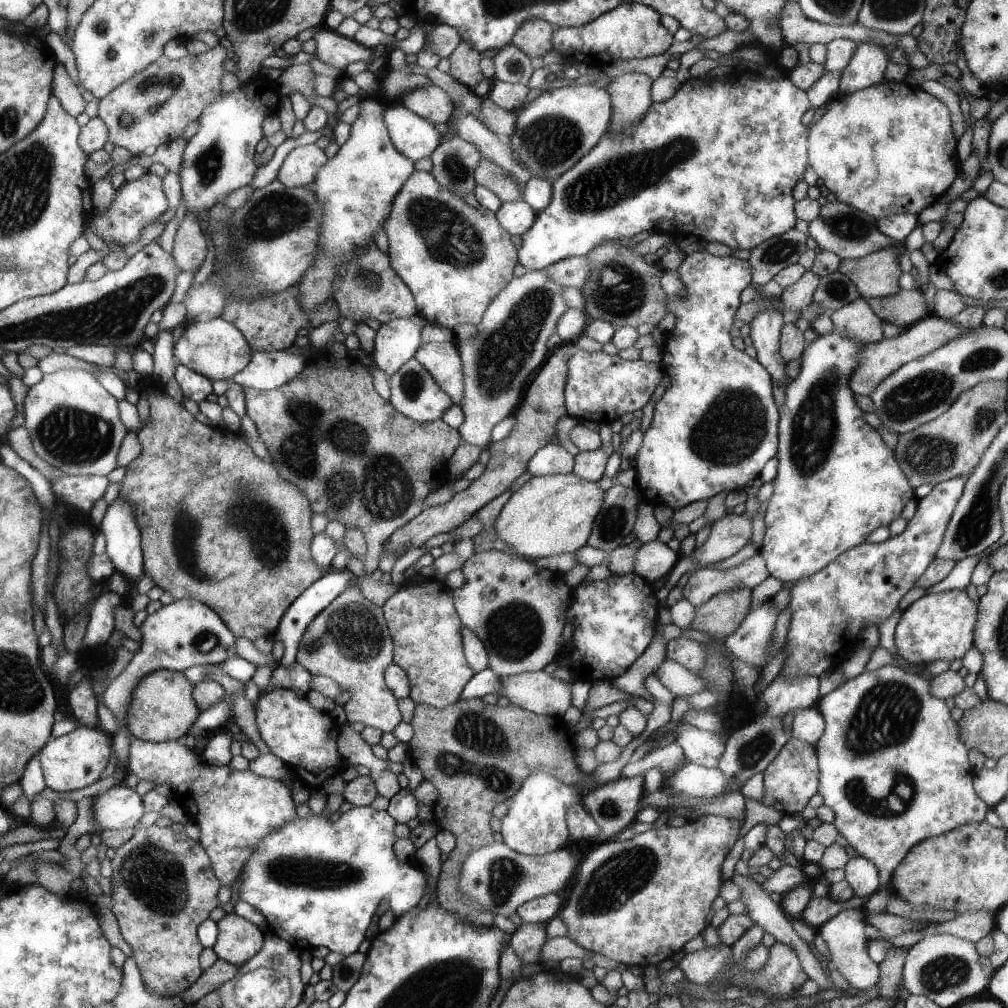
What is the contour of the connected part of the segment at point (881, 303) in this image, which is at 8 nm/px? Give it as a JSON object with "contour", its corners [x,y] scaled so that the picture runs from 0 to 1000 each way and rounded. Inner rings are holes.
{"contour":[[[894,287],[880,295],[863,295],[860,301],[869,313],[896,325],[925,311],[917,292],[909,287]]]}

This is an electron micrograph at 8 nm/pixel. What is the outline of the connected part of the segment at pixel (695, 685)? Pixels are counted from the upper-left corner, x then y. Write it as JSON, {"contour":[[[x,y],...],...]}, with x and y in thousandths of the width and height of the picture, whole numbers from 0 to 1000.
{"contour":[[[659,653],[649,669],[665,685],[669,691],[683,691],[702,683],[702,678],[693,669],[685,667],[678,659]]]}

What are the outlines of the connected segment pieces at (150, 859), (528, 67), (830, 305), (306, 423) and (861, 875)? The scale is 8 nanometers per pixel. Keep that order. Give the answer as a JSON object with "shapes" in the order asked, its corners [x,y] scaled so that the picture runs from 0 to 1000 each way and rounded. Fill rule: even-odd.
{"shapes":[[[[154,817],[146,821],[143,820],[142,822],[135,823],[133,829],[131,829],[123,839],[120,839],[116,843],[116,847],[111,853],[111,860],[113,863],[111,870],[111,889],[114,895],[110,902],[118,913],[122,931],[132,941],[131,949],[135,953],[137,962],[141,967],[143,974],[147,977],[147,980],[151,982],[151,986],[161,987],[166,990],[178,988],[182,982],[190,978],[192,973],[196,972],[201,966],[201,962],[198,959],[198,945],[202,939],[200,938],[198,932],[195,930],[195,921],[200,914],[206,912],[208,905],[216,899],[216,891],[214,891],[214,887],[216,887],[216,883],[218,883],[218,875],[216,875],[214,863],[209,854],[209,848],[205,846],[205,843],[202,843],[202,840],[198,835],[194,835],[183,826],[179,827],[171,824],[170,820],[158,820]]],[[[506,45],[502,48],[497,49],[488,58],[491,64],[491,79],[523,84],[530,71],[527,59],[513,46]]],[[[829,268],[813,276],[807,300],[820,309],[830,309],[853,294],[850,284],[841,274]]],[[[313,349],[311,354],[305,357],[304,363],[292,377],[286,378],[284,381],[267,388],[257,388],[248,384],[242,384],[241,390],[243,393],[245,412],[252,418],[258,430],[258,435],[262,438],[269,452],[269,458],[274,462],[278,472],[282,473],[286,478],[291,478],[294,482],[298,483],[298,486],[301,486],[305,490],[312,509],[320,509],[327,517],[334,516],[341,520],[343,525],[356,524],[361,529],[362,535],[364,536],[364,547],[361,550],[360,556],[363,569],[358,573],[352,572],[351,579],[353,579],[355,584],[358,585],[358,588],[367,597],[379,602],[383,595],[398,582],[398,580],[389,577],[379,579],[378,575],[371,576],[368,573],[369,568],[375,563],[379,541],[393,525],[403,521],[405,517],[408,517],[419,508],[419,504],[421,504],[421,494],[423,494],[423,490],[425,490],[427,484],[429,484],[429,482],[425,482],[425,476],[431,474],[431,480],[435,480],[435,478],[440,478],[440,474],[444,474],[445,462],[442,462],[442,460],[445,460],[444,454],[448,452],[448,449],[454,444],[454,441],[459,438],[455,427],[444,423],[438,416],[431,416],[424,420],[418,420],[394,408],[385,396],[379,395],[379,393],[375,391],[366,363],[359,361],[348,353],[335,356],[325,350]]],[[[853,849],[845,851],[837,862],[839,875],[848,885],[847,889],[859,891],[871,883],[872,865],[862,853]]]]}

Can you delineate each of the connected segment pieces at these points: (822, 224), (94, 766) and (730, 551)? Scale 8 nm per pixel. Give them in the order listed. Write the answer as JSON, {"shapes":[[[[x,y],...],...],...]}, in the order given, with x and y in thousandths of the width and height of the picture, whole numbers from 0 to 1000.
{"shapes":[[[[831,198],[820,200],[814,205],[812,214],[803,220],[803,234],[806,234],[817,249],[826,250],[834,257],[855,256],[890,242],[870,225],[870,217],[865,213]]],[[[81,719],[65,730],[50,734],[41,746],[48,781],[55,785],[67,786],[97,776],[111,756],[111,738],[111,730],[105,724]]],[[[730,509],[719,510],[705,520],[705,527],[700,538],[684,550],[687,556],[707,562],[711,558],[730,550],[740,538],[745,536],[746,516]]]]}

